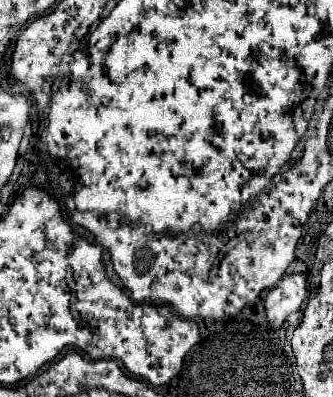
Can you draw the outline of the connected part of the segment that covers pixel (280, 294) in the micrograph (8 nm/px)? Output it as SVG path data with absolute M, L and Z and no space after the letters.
M303 274L285 276L275 288L265 296L265 312L273 328L281 326L285 318L299 310L307 298L307 280Z

